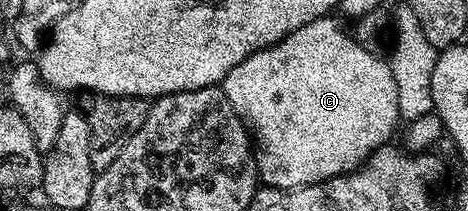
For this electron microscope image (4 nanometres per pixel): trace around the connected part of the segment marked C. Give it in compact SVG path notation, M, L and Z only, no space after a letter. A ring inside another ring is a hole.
M324 17L313 21L309 25L301 25L301 29L289 33L286 39L282 39L279 43L274 43L271 47L266 47L249 57L245 57L245 61L241 61L241 65L229 69L229 73L223 78L221 86L225 97L229 97L229 105L233 105L233 109L239 114L239 118L246 125L253 140L255 165L262 182L268 187L279 187L281 191L297 190L298 187L325 182L326 179L349 174L351 171L357 170L366 163L376 149L392 138L390 135L394 133L395 126L401 123L397 99L397 82L394 81L390 62L368 49L363 49L362 45L355 40L352 32L347 27L346 29L343 28L335 20L335 17Z

